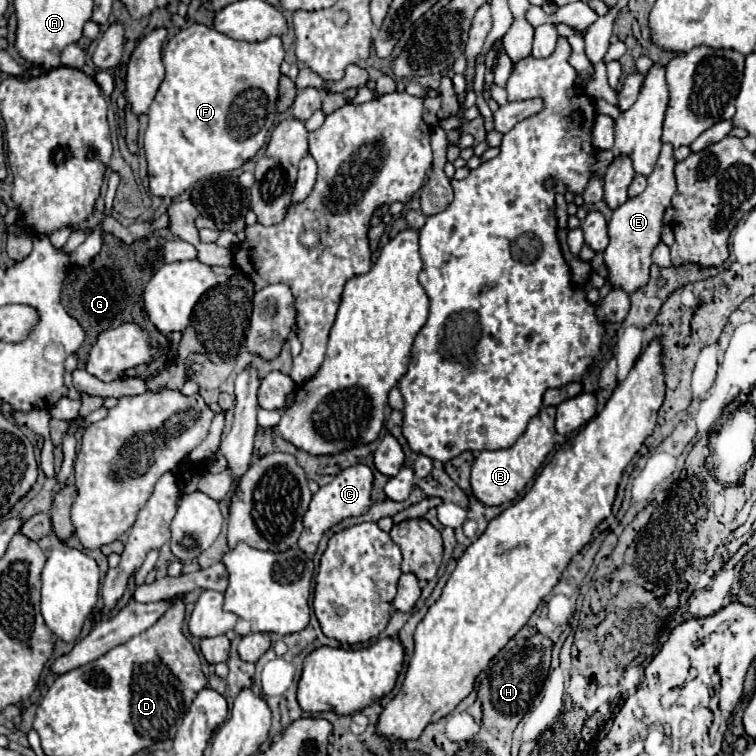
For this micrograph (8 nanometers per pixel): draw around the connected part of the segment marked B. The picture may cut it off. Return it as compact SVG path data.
M555 407L541 409L527 425L527 431L517 439L509 449L499 451L481 451L471 469L471 489L473 495L483 505L501 505L517 497L519 491L525 489L529 479L537 473L537 469L545 463L549 451L553 449L555 435Z

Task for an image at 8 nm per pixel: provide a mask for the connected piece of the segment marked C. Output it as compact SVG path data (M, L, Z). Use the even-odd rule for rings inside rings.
M367 465L349 467L347 471L341 471L331 483L323 485L313 495L309 509L303 517L303 533L299 537L299 549L307 553L307 557L313 557L317 551L317 543L327 529L331 529L335 523L339 523L345 517L363 515L363 511L367 511L367 507L371 505L371 485L373 485L373 473Z

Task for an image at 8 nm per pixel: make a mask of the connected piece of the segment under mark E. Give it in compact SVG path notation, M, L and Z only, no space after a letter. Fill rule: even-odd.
M663 143L657 165L655 165L653 173L647 177L647 189L641 195L631 197L623 205L619 205L613 211L613 217L609 221L609 239L611 241L605 249L605 265L609 269L611 285L623 287L627 293L633 293L635 289L643 287L643 283L647 283L647 279L649 279L651 251L661 241L659 233L663 227L663 213L671 205L671 197L677 191L673 167L675 167L673 145Z

